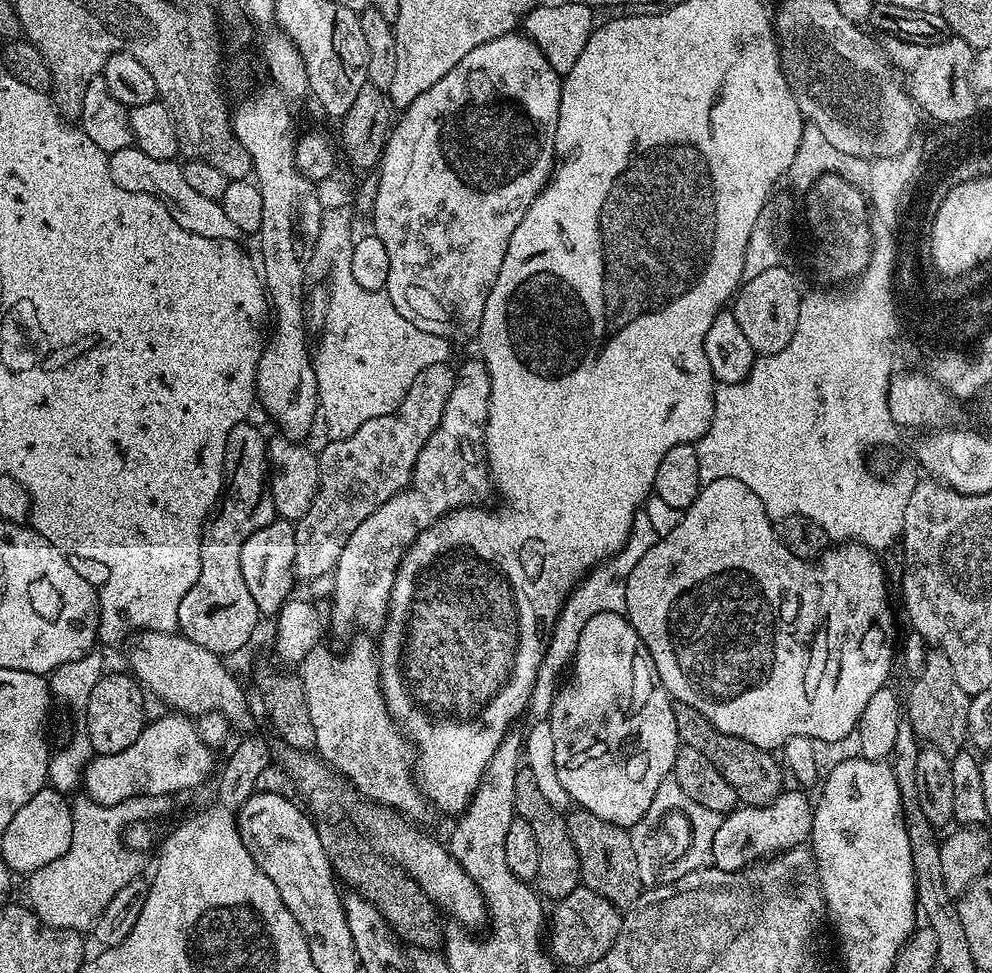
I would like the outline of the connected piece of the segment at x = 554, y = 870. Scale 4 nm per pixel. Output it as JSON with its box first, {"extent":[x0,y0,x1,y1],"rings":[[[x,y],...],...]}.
{"extent":[512,766,580,902],"rings":[[[527,766],[517,771],[512,807],[515,815],[530,825],[538,842],[538,874],[534,881],[537,893],[544,898],[549,896],[552,902],[568,896],[580,884],[580,859],[574,850],[574,842],[570,842],[567,819],[552,808],[550,802],[546,802],[542,790],[538,790],[538,782],[534,782],[534,774],[530,774]]]}

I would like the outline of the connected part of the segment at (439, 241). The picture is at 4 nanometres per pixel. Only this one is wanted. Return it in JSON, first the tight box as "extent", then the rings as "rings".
{"extent":[370,34,561,342],"rings":[[[509,34],[499,36],[466,54],[454,70],[450,70],[430,90],[418,94],[408,108],[399,113],[393,123],[384,153],[378,165],[378,194],[374,198],[374,206],[370,213],[371,231],[386,246],[386,255],[390,258],[390,278],[387,294],[390,302],[394,302],[394,310],[406,318],[418,330],[426,330],[426,334],[438,334],[450,342],[456,340],[475,341],[480,334],[482,314],[486,310],[486,298],[494,286],[494,278],[498,278],[498,270],[502,270],[502,258],[506,258],[506,246],[510,246],[510,234],[514,234],[518,222],[526,215],[530,202],[548,185],[554,171],[556,151],[556,123],[558,122],[558,102],[560,101],[561,73],[553,70],[550,62],[538,50],[538,46],[528,39],[527,35]]]}

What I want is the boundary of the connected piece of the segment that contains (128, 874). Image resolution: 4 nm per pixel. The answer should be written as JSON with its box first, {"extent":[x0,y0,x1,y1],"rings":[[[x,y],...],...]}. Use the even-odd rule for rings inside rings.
{"extent":[27,796,171,933],"rings":[[[85,796],[74,800],[71,812],[71,840],[70,847],[62,858],[50,862],[50,866],[42,866],[42,869],[33,872],[27,877],[28,900],[33,912],[40,917],[40,921],[52,928],[68,928],[72,932],[83,933],[84,928],[91,929],[102,910],[110,906],[114,894],[122,890],[131,880],[137,879],[140,873],[141,853],[135,852],[127,843],[122,840],[122,832],[125,832],[135,823],[151,821],[150,818],[158,818],[164,815],[170,808],[171,801],[164,796],[137,796],[128,799],[126,802],[116,803],[112,807],[104,807],[100,803]]]}

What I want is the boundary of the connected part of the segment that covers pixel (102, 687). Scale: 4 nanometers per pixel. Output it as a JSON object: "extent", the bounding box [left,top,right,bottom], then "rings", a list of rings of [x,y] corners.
{"extent":[82,671,146,756],"rings":[[[109,671],[103,675],[97,686],[91,691],[90,700],[82,710],[83,727],[86,729],[93,753],[98,756],[118,754],[142,734],[146,723],[146,692],[135,676],[124,672]]]}

